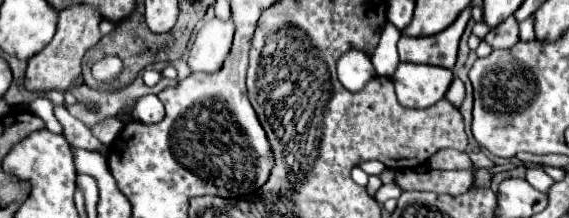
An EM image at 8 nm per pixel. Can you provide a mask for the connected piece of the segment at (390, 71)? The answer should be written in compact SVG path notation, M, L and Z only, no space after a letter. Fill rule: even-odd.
M385 24L379 44L371 56L371 62L373 62L378 76L392 78L397 64L399 64L399 56L397 56L397 48L395 48L399 38L401 38L401 34L397 32L397 28L393 28L391 24Z

